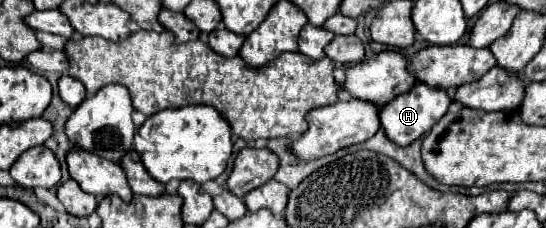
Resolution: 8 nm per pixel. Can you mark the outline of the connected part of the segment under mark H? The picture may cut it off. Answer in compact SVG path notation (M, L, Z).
M415 84L409 92L397 96L395 100L391 100L391 104L381 108L379 112L381 128L385 130L387 138L397 146L409 146L411 142L427 134L445 116L449 104L451 104L451 96L447 92L435 92L433 88L427 88L427 84Z

